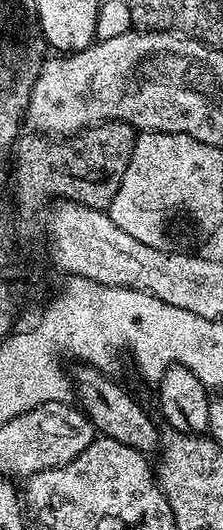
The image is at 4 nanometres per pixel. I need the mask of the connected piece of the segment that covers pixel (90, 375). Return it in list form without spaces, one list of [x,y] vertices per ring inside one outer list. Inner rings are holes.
[[[84,365],[83,370],[73,374],[73,394],[84,414],[104,438],[112,438],[129,448],[133,448],[144,456],[151,456],[161,445],[161,430],[155,427],[155,422],[122,390],[104,371]]]

